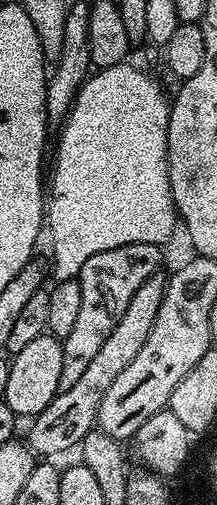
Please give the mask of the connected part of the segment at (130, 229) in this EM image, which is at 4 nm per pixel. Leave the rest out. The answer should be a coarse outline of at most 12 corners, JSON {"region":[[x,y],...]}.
{"region":[[131,61],[84,79],[45,227],[55,279],[177,231],[169,95]]}

